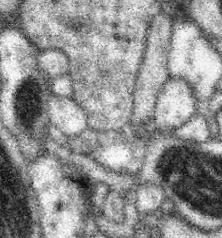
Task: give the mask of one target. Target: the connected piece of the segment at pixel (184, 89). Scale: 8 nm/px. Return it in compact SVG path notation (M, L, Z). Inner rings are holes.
M169 78L157 95L154 107L156 131L175 129L198 115L197 100L185 78Z

